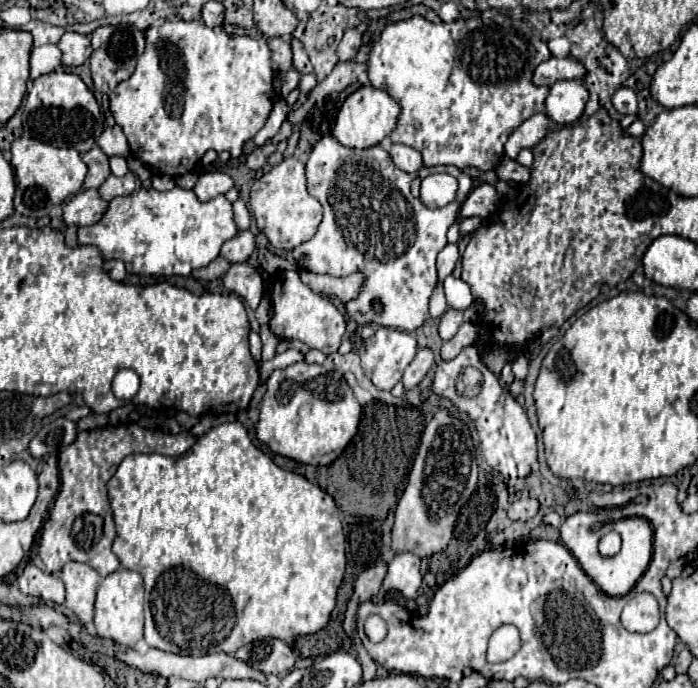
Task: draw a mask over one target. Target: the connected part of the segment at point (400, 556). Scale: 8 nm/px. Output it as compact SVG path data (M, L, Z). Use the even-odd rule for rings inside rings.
M396 553L396 557L388 563L388 573L384 577L384 591L392 593L392 591L400 591L404 593L404 597L414 599L418 589L420 589L420 557L414 553Z

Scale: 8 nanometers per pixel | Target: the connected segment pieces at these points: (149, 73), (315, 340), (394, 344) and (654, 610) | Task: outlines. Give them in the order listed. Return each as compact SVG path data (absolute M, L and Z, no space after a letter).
M166 21L162 27L150 27L146 31L146 51L142 53L142 57L138 59L136 71L130 79L122 81L118 85L118 89L114 89L114 95L110 93L110 111L116 119L116 125L122 127L122 131L126 133L128 145L132 149L132 155L138 157L140 161L144 161L152 171L160 173L160 175L168 175L168 177L178 177L184 175L188 171L194 171L202 159L202 155L208 149L214 151L228 151L232 157L238 157L242 153L242 145L252 139L266 123L270 111L272 111L272 67L270 67L270 49L266 45L264 37L236 37L236 35L228 35L224 33L222 27L206 27L202 21Z
M284 271L272 289L272 309L274 315L270 319L270 331L278 339L298 339L304 341L312 349L320 349L324 353L334 353L340 347L340 341L346 333L346 321L342 311L332 303L330 297L314 293L308 285L304 285L298 277L298 271Z
M378 327L378 331L362 343L358 353L366 377L378 389L392 391L418 353L418 345L416 337L406 331Z
M650 593L634 595L624 611L622 611L622 625L626 631L632 633L650 633L660 621L658 601Z

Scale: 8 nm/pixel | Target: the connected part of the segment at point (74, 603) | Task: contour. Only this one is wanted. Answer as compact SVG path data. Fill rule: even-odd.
M66 563L62 569L62 581L66 585L64 605L78 617L78 621L92 623L96 589L102 577L86 563Z

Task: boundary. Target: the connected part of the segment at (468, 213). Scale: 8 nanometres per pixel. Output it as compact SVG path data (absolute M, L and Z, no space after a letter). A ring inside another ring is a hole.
M482 183L478 185L468 199L464 201L460 209L461 217L482 217L488 219L498 211L498 195L496 195L496 187Z

